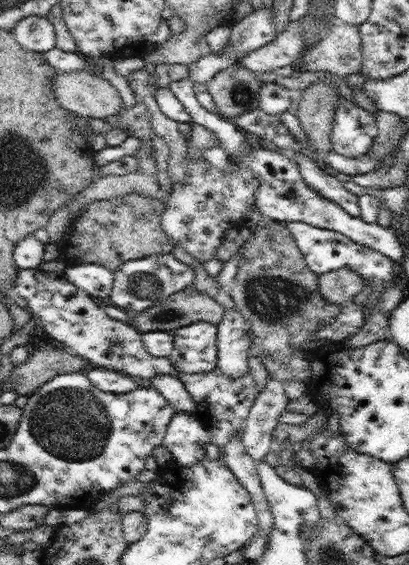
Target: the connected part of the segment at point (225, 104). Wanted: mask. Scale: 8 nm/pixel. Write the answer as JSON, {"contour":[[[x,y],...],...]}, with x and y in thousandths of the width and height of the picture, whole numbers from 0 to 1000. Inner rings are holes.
{"contour":[[[594,115],[550,120],[504,147],[538,204],[572,211],[633,191],[633,159],[641,145],[628,129]]]}

